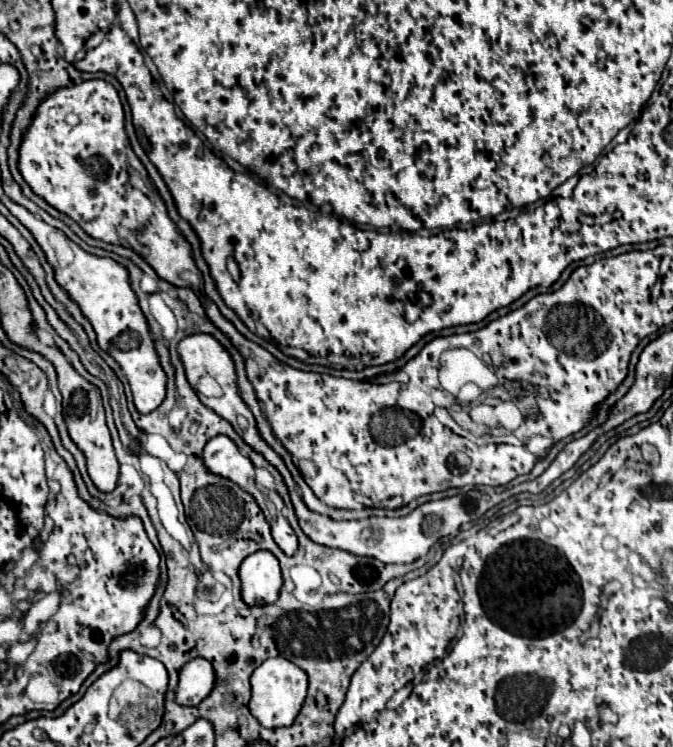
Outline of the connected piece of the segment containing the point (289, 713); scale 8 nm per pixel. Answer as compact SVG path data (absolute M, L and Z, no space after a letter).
M269 658L261 666L257 666L257 670L251 674L249 712L265 728L291 726L303 706L305 694L307 694L307 674L285 658Z

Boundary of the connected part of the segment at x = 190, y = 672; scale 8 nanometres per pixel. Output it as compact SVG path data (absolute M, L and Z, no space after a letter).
M205 658L189 660L179 672L179 684L175 700L181 706L197 706L213 690L215 676L213 668Z

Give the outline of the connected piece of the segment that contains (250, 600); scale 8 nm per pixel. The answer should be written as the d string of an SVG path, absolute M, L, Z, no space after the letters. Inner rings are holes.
M259 550L247 556L239 566L239 578L241 598L247 606L273 604L283 586L279 562L267 550Z

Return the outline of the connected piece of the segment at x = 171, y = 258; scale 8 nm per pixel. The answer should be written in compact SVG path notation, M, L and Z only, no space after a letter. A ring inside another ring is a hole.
M87 80L49 94L37 106L37 114L19 146L19 172L37 196L73 218L95 240L117 244L119 228L137 232L137 240L149 250L145 256L147 264L165 282L183 288L189 282L179 278L181 272L199 274L191 258L191 246L179 234L167 212L157 212L153 202L141 190L133 188L129 166L145 174L127 140L117 90L105 80ZM67 114L75 114L79 124L67 124Z

